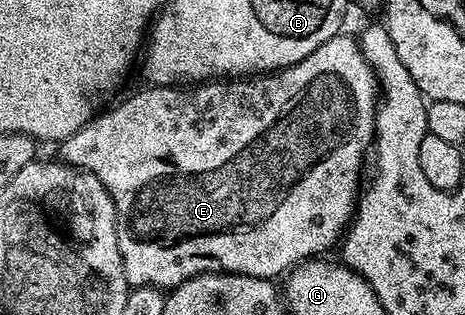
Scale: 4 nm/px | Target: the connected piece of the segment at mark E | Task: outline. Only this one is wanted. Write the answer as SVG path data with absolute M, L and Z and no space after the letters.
M337 35L326 39L318 51L310 51L306 59L271 75L256 75L251 79L213 79L195 87L154 85L144 87L141 93L125 99L121 105L113 104L90 118L74 135L59 146L59 156L67 164L93 173L106 187L116 212L118 251L122 255L122 267L126 271L129 286L150 285L153 289L171 291L182 283L197 277L199 273L241 273L251 277L267 277L287 274L300 264L324 255L327 249L335 250L352 223L356 203L362 192L360 172L366 169L366 150L376 135L376 111L378 108L378 78L376 71L362 55L359 40L355 36Z

